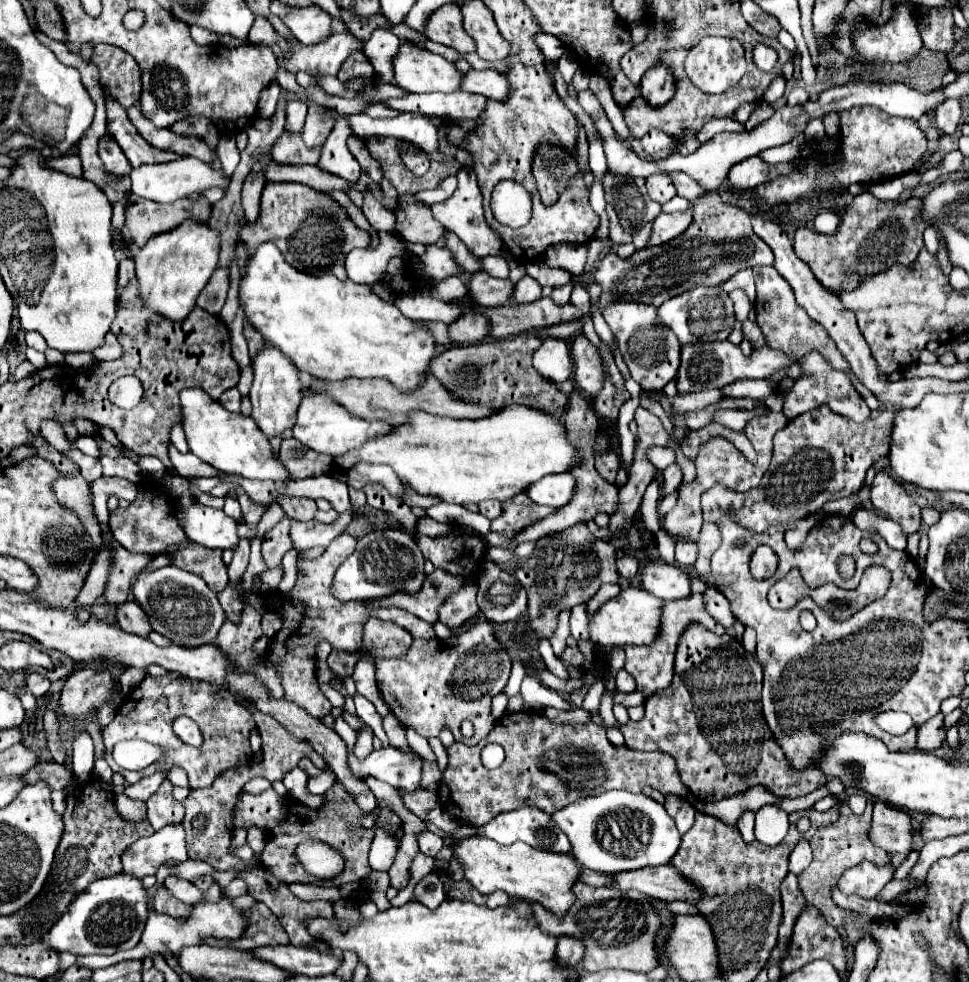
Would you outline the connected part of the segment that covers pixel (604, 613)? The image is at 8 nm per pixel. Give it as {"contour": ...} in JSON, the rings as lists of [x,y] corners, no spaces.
{"contour":[[[629,587],[617,597],[609,599],[589,623],[591,641],[595,645],[651,645],[659,633],[659,605],[663,601],[641,587]]]}

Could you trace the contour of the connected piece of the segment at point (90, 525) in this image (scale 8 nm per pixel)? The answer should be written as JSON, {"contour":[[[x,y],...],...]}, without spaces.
{"contour":[[[81,475],[79,477],[67,477],[67,479],[61,477],[53,483],[53,491],[65,507],[71,507],[75,513],[79,513],[79,519],[83,521],[85,529],[89,531],[91,539],[95,543],[101,543],[101,529],[99,529],[99,523],[93,515],[89,483]]]}

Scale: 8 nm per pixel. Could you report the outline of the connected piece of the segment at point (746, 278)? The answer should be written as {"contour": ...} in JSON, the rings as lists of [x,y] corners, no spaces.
{"contour":[[[745,269],[745,271],[739,271],[737,275],[733,275],[727,283],[721,285],[723,291],[731,293],[733,289],[741,289],[747,293],[749,301],[753,303],[755,301],[755,281],[753,281],[753,271],[751,269]]]}

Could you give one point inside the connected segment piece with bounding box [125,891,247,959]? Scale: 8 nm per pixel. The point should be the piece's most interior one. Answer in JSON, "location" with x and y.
{"location":[222,920]}

